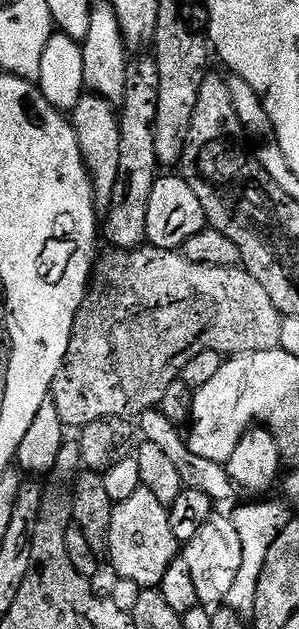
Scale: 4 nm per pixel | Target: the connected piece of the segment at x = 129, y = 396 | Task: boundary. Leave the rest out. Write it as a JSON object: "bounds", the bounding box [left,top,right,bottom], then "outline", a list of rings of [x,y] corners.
{"bounds":[49,245,283,429],"outline":[[[149,245],[133,249],[110,247],[106,249],[103,255],[101,252],[101,255],[95,260],[94,269],[91,272],[89,289],[84,297],[84,301],[78,306],[78,315],[74,319],[74,328],[70,334],[70,344],[65,351],[60,367],[56,369],[56,373],[50,382],[49,398],[56,405],[56,413],[58,413],[62,421],[63,428],[66,429],[70,429],[70,427],[81,429],[87,427],[92,421],[122,417],[125,411],[141,413],[151,405],[158,405],[160,403],[163,390],[160,386],[163,382],[162,374],[165,373],[166,366],[177,355],[183,354],[182,356],[185,356],[187,353],[193,352],[197,347],[204,351],[215,351],[224,357],[247,355],[253,351],[272,351],[278,347],[282,320],[283,316],[278,314],[276,305],[272,305],[272,297],[268,295],[268,292],[264,289],[264,285],[260,285],[260,281],[256,281],[256,277],[249,275],[241,266],[217,267],[216,265],[196,265],[184,258],[178,251],[165,251],[159,247]]]}

